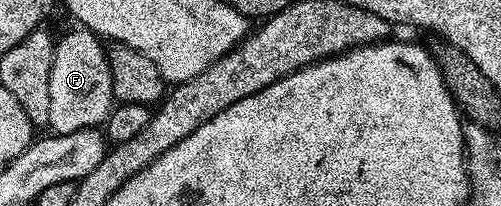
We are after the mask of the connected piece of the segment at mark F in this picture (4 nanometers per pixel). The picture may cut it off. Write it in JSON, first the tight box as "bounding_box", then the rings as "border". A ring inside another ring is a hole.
{"bounding_box":[49,27,113,136],"border":[[[84,27],[76,29],[76,32],[67,32],[55,40],[53,66],[49,70],[49,128],[57,136],[73,134],[86,128],[98,129],[113,111],[113,82],[104,43],[96,33]]]}

